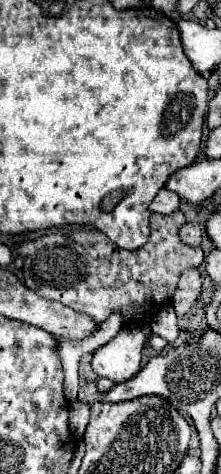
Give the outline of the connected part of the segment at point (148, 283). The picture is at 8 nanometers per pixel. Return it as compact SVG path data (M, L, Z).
M176 211L170 216L152 213L150 240L138 250L122 250L114 246L98 230L82 230L74 234L70 246L52 246L48 236L16 246L16 254L24 260L24 284L42 298L62 302L78 312L104 322L112 312L124 312L124 324L144 326L172 298L176 282L186 268L204 262L202 248L192 248L178 238L178 228L184 224L184 214Z

